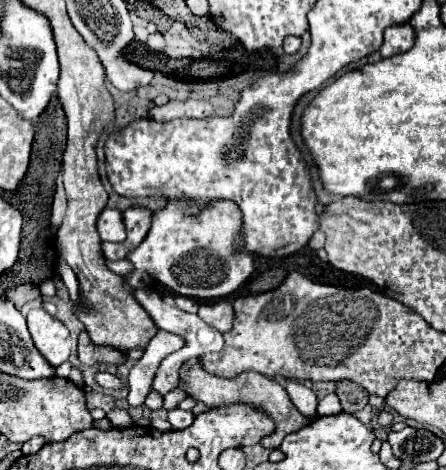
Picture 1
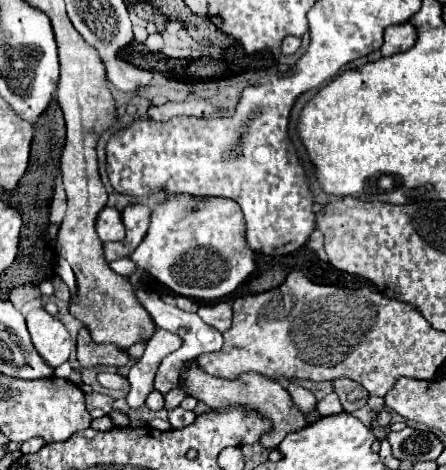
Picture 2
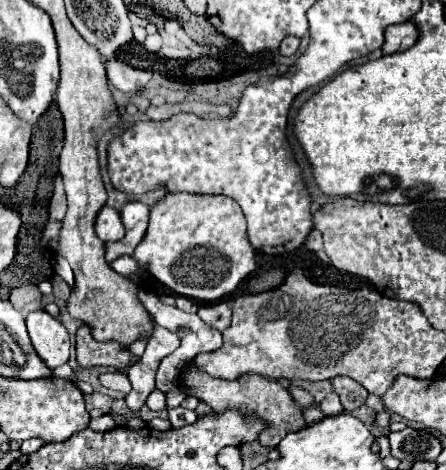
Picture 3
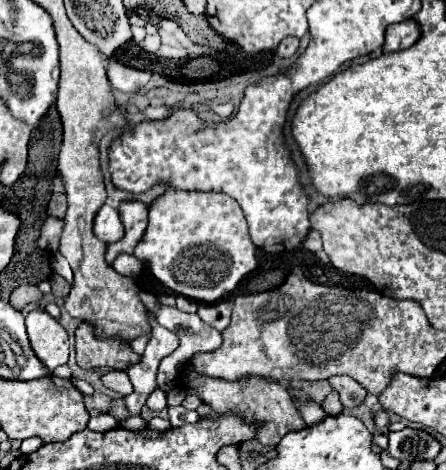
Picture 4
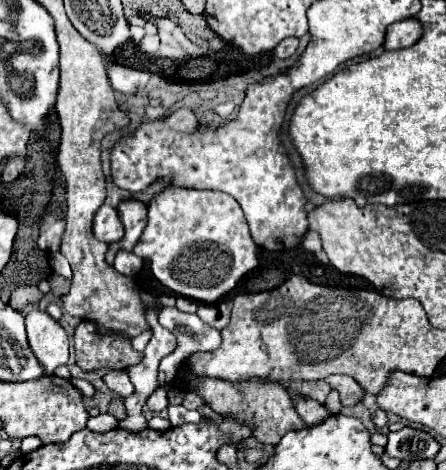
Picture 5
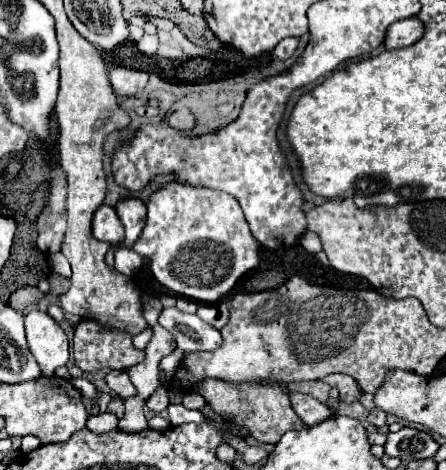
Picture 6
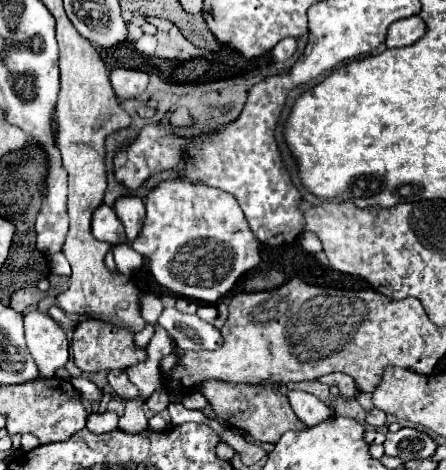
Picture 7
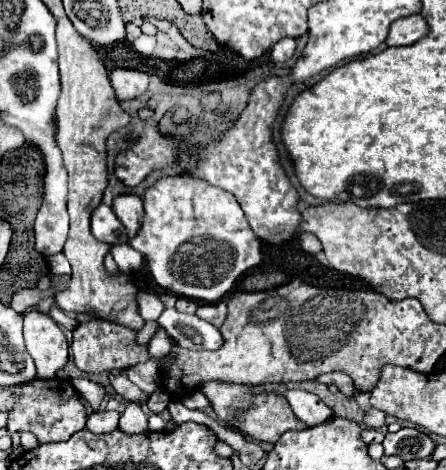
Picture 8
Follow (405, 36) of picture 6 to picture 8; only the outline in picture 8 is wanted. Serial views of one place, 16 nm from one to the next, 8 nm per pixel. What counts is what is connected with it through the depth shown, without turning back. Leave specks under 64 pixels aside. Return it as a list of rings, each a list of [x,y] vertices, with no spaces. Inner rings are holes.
[[[420,14],[406,16],[406,18],[396,20],[390,26],[386,44],[388,46],[408,46],[408,44],[418,42],[426,34],[428,34],[428,24],[426,24],[426,20]]]

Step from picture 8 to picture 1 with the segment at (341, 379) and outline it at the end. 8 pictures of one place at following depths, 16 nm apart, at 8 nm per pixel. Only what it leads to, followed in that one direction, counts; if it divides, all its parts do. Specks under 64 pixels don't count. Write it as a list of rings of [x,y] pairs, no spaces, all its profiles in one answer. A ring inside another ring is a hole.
[[[336,380],[336,394],[344,412],[356,412],[368,404],[368,392],[352,380]]]

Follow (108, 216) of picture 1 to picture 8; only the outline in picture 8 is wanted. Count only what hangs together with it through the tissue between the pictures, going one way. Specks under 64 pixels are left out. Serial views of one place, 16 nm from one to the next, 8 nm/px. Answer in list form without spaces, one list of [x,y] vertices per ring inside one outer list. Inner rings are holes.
[[[100,204],[90,218],[90,226],[92,226],[92,234],[106,244],[124,244],[128,242],[128,234],[124,224],[116,218],[116,214],[112,212],[110,206]]]

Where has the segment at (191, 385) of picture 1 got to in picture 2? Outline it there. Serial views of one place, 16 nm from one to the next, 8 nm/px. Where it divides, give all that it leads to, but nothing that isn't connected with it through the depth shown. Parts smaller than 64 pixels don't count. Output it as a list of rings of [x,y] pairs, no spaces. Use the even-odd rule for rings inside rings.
[[[190,360],[190,362],[186,362],[186,366],[180,372],[180,388],[186,394],[208,404],[212,410],[224,410],[228,406],[242,406],[242,408],[248,408],[252,412],[258,412],[260,416],[266,416],[272,422],[272,428],[268,434],[264,432],[264,436],[260,436],[260,444],[264,448],[276,448],[286,434],[302,430],[306,426],[304,414],[292,404],[288,390],[280,382],[270,380],[270,378],[260,376],[260,374],[254,374],[254,372],[242,374],[236,380],[224,380],[224,378],[216,378],[216,376],[206,374],[204,370],[200,370],[196,366],[194,360]]]

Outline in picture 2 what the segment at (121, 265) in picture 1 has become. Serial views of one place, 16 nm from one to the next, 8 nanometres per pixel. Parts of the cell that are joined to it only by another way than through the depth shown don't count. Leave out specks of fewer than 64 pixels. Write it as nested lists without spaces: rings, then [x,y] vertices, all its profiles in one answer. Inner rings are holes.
[[[124,256],[124,258],[118,258],[118,260],[110,262],[110,268],[116,274],[122,274],[122,276],[130,276],[130,272],[136,272],[136,264],[132,264],[130,256]]]

